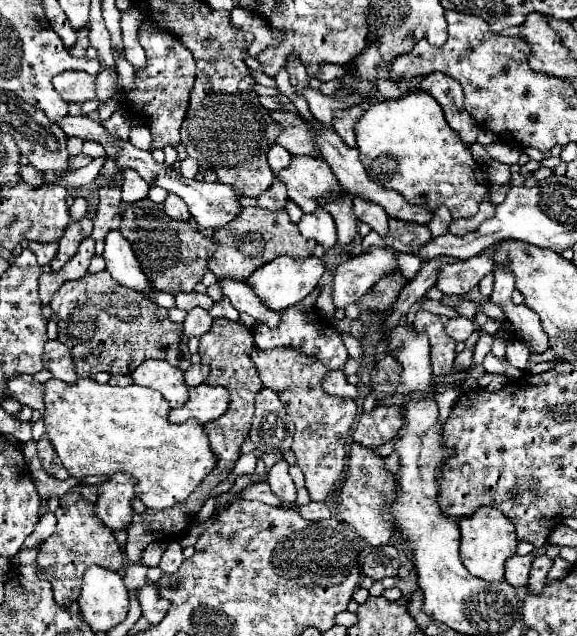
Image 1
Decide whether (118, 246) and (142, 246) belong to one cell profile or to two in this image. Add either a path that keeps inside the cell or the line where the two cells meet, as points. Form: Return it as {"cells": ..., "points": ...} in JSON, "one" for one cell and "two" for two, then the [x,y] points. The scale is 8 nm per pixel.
{"cells":"two","points":[[119,229],[133,247],[133,252],[139,261],[141,270],[150,280],[151,286]]}

